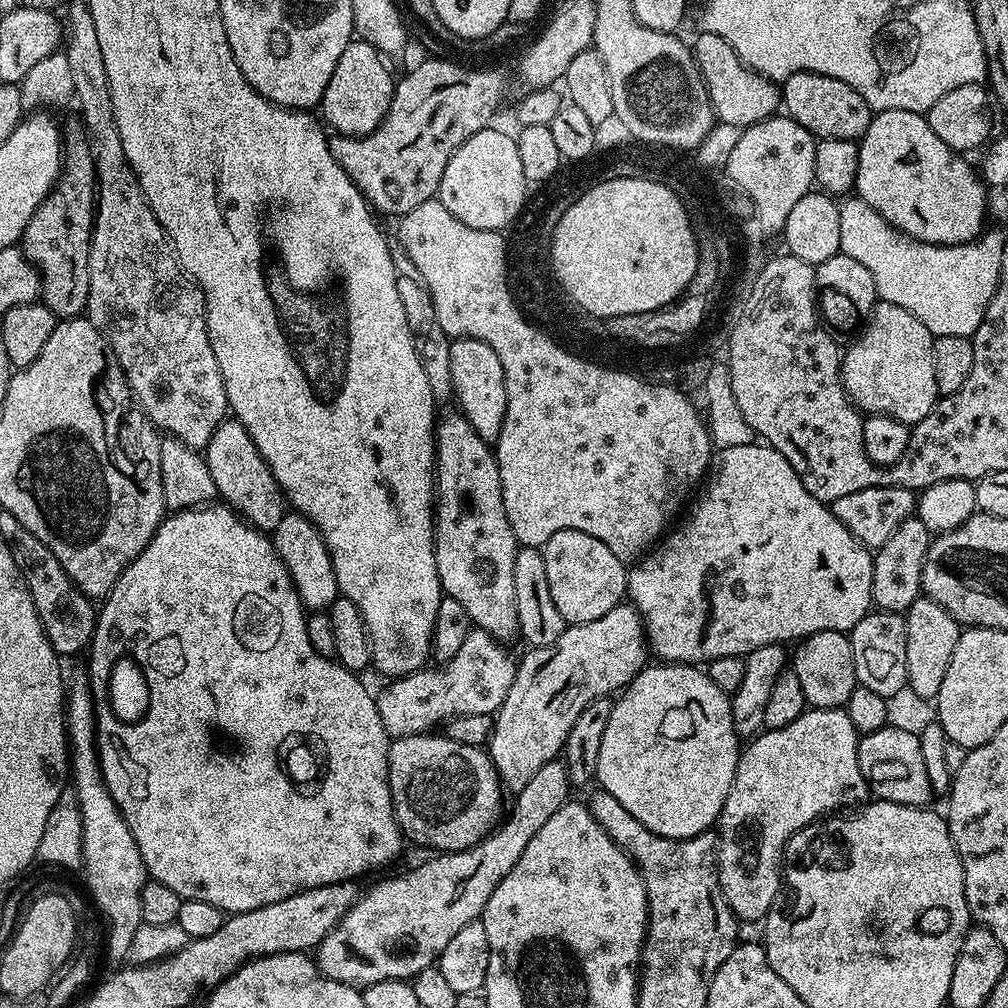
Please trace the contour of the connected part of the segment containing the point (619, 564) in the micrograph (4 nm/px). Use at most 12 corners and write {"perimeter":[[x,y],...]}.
{"perimeter":[[578,530],[542,551],[565,625],[625,599],[625,561]]}

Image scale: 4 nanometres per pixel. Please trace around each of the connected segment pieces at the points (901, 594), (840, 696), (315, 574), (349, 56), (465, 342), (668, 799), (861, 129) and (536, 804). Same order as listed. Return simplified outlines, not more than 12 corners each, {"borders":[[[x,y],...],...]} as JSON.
{"borders":[[[909,518],[875,549],[872,602],[907,613],[933,533]],[[822,630],[795,645],[805,705],[844,708],[858,687],[845,633]],[[285,511],[270,539],[305,609],[340,595],[320,529]],[[356,38],[322,101],[342,136],[369,136],[394,95],[385,57]],[[453,339],[450,378],[460,415],[495,442],[506,418],[498,354]],[[656,662],[615,697],[594,780],[646,830],[719,821],[729,693]],[[813,72],[783,81],[782,108],[825,140],[859,141],[866,97]],[[563,759],[512,814],[361,895],[315,949],[329,980],[411,981],[481,919],[569,803]]]}

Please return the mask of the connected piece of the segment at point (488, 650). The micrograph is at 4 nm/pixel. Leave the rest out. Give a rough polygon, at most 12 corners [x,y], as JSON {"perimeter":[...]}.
{"perimeter":[[473,627],[433,672],[375,693],[390,738],[423,736],[453,716],[492,716],[517,657]]}

